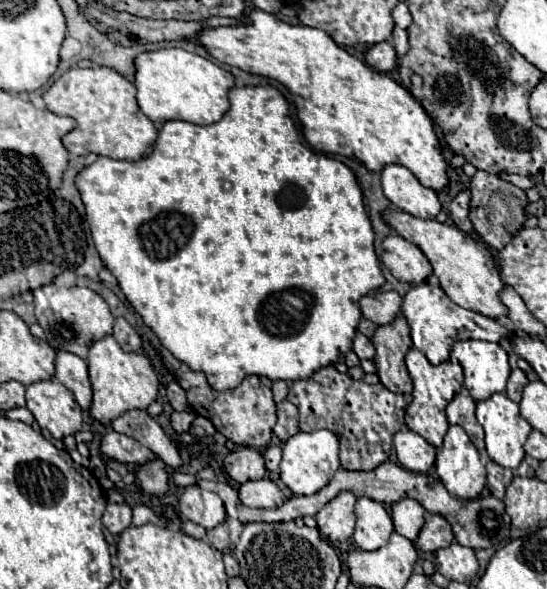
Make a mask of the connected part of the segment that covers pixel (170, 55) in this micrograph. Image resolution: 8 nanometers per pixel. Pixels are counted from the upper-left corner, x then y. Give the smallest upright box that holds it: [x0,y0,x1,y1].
[135,49,233,125]

